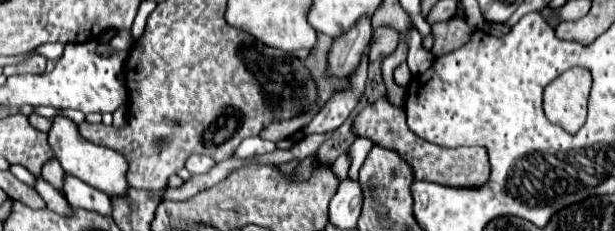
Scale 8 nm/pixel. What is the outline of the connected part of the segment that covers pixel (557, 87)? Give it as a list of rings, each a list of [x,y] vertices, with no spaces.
[[[572,68],[560,74],[544,88],[544,112],[552,124],[574,134],[586,122],[586,102],[590,92],[590,72]]]

